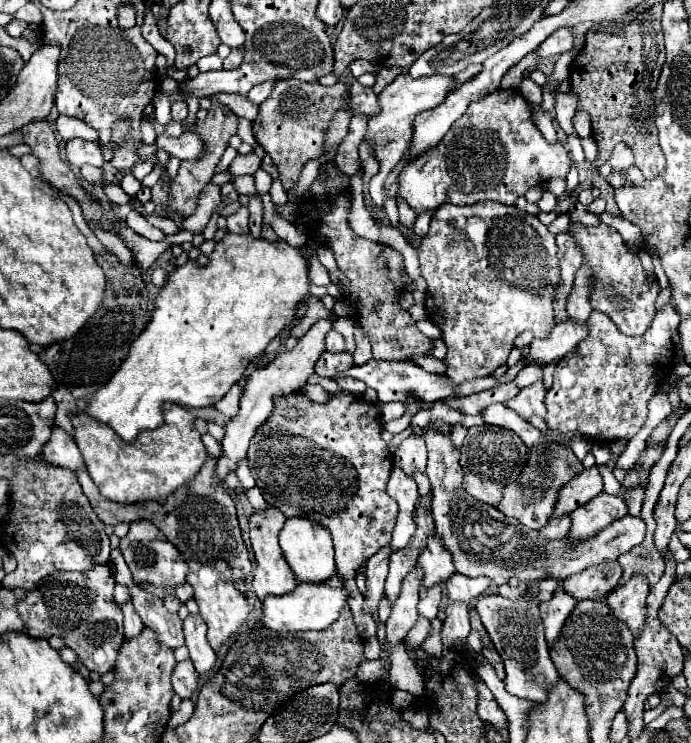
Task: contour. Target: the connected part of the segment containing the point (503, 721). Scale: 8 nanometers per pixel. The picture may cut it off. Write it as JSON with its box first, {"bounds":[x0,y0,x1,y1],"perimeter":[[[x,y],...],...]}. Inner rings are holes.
{"bounds":[476,681,508,727],"perimeter":[[[478,681],[476,683],[476,691],[478,691],[478,703],[476,703],[476,709],[478,709],[478,717],[486,723],[492,723],[496,727],[508,727],[508,719],[504,715],[504,711],[498,707],[494,695],[490,693],[490,689],[484,685],[484,681]]]}

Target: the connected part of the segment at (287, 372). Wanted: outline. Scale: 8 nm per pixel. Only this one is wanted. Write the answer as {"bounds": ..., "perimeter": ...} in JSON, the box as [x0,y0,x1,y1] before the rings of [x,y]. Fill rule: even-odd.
{"bounds":[216,321,332,481],"perimeter":[[[318,321],[316,325],[310,327],[310,331],[298,341],[298,345],[292,351],[282,351],[272,363],[268,363],[262,369],[256,369],[248,379],[246,385],[242,389],[242,397],[240,397],[240,411],[238,417],[232,417],[230,423],[224,427],[226,435],[222,439],[222,447],[226,451],[224,457],[220,457],[218,467],[216,467],[216,477],[220,481],[224,481],[224,477],[228,475],[228,471],[236,469],[236,461],[238,459],[246,459],[246,449],[250,445],[250,439],[254,437],[258,425],[262,425],[262,421],[266,421],[266,417],[272,413],[274,409],[274,395],[282,395],[282,393],[290,393],[296,389],[306,387],[306,379],[314,373],[314,365],[318,361],[318,357],[326,351],[326,343],[324,337],[326,333],[332,329],[332,321]]]}

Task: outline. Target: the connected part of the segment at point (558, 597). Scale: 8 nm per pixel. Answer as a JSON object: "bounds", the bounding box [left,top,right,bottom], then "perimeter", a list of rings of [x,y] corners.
{"bounds":[540,585,578,645],"perimeter":[[[562,585],[554,591],[550,601],[540,603],[540,613],[542,613],[544,625],[546,625],[546,641],[548,641],[548,645],[552,645],[558,639],[558,633],[560,633],[566,617],[570,615],[570,611],[576,607],[576,603],[578,601],[574,597],[570,597],[562,589]]]}

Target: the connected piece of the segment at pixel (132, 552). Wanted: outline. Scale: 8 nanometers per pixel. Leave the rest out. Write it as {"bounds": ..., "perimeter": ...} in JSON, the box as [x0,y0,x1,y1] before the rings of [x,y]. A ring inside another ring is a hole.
{"bounds":[120,521,188,589],"perimeter":[[[134,521],[130,523],[130,531],[124,539],[120,539],[120,551],[126,559],[126,565],[130,567],[134,575],[134,583],[146,581],[154,587],[168,587],[174,589],[176,585],[186,583],[188,565],[182,561],[178,549],[164,539],[164,533],[150,521]]]}

